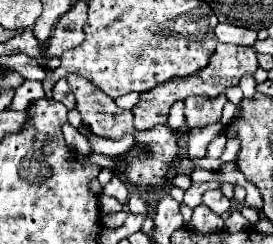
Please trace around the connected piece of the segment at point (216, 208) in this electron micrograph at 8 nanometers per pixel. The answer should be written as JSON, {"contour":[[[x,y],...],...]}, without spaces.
{"contour":[[[220,190],[204,192],[204,204],[216,214],[224,214],[224,212],[230,210],[230,200]]]}

